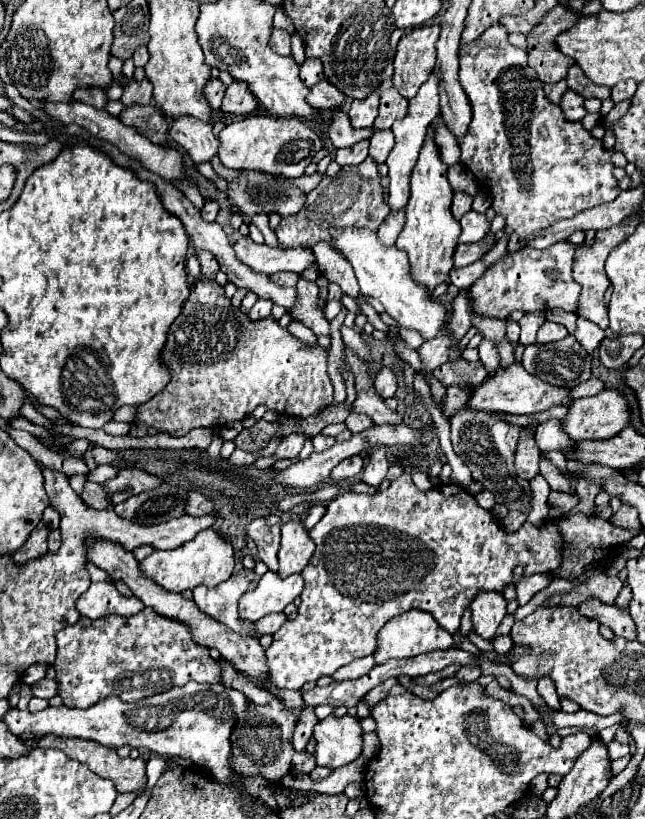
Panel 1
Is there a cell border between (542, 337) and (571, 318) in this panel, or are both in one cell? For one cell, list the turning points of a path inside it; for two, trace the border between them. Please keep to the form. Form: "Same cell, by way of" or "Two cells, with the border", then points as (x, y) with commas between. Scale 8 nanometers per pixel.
Two cells, with the border (547, 321), (552, 321), (553, 323), (559, 323), (559, 325), (564, 325), (567, 328), (568, 334)

